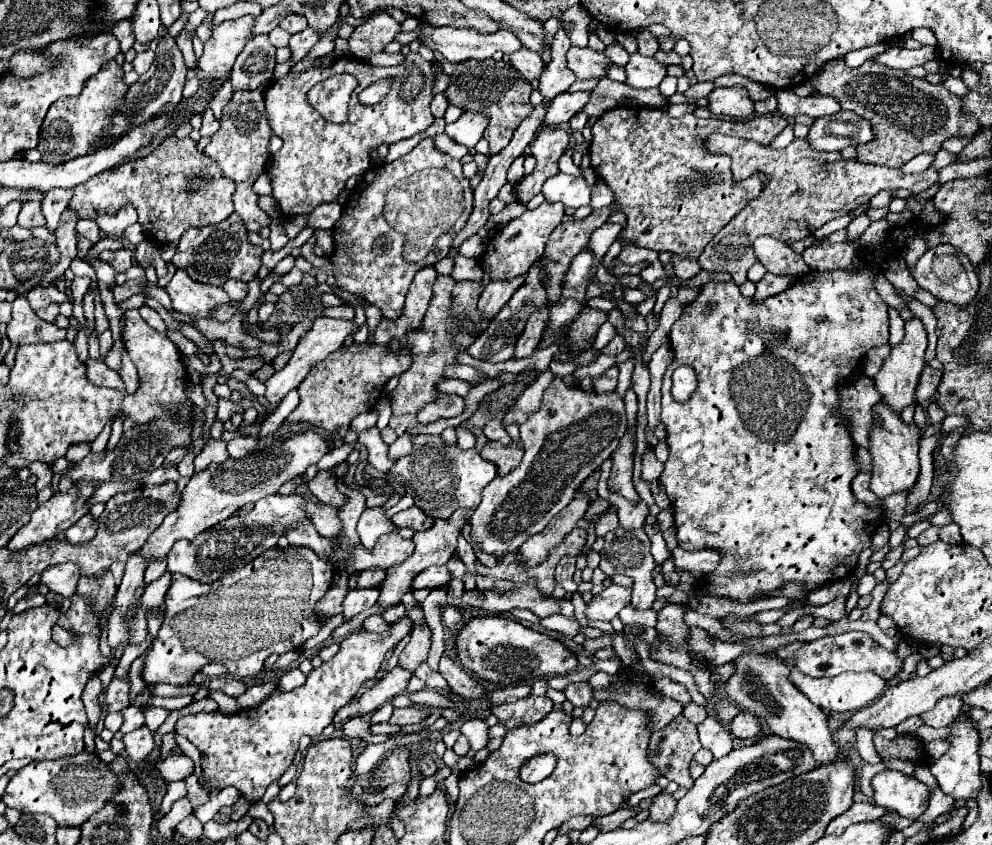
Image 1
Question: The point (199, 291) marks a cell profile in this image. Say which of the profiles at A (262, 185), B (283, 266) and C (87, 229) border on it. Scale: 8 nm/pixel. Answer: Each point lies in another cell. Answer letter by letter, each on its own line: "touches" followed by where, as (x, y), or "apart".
A: apart
B: apart
C: apart

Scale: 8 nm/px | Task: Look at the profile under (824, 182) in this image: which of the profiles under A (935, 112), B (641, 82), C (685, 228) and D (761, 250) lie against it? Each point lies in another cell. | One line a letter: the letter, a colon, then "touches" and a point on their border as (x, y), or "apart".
A: touches (876, 164)
B: apart
C: touches (731, 175)
D: touches (761, 236)

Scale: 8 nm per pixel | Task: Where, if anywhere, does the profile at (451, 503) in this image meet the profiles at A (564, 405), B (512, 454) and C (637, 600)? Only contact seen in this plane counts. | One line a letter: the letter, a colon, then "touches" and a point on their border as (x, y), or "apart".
A: touches (482, 489)
B: touches (489, 460)
C: apart

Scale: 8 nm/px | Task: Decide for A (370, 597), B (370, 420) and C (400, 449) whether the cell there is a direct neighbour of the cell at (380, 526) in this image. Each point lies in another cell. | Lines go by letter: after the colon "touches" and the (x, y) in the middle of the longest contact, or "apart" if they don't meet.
A: apart
B: apart
C: apart

